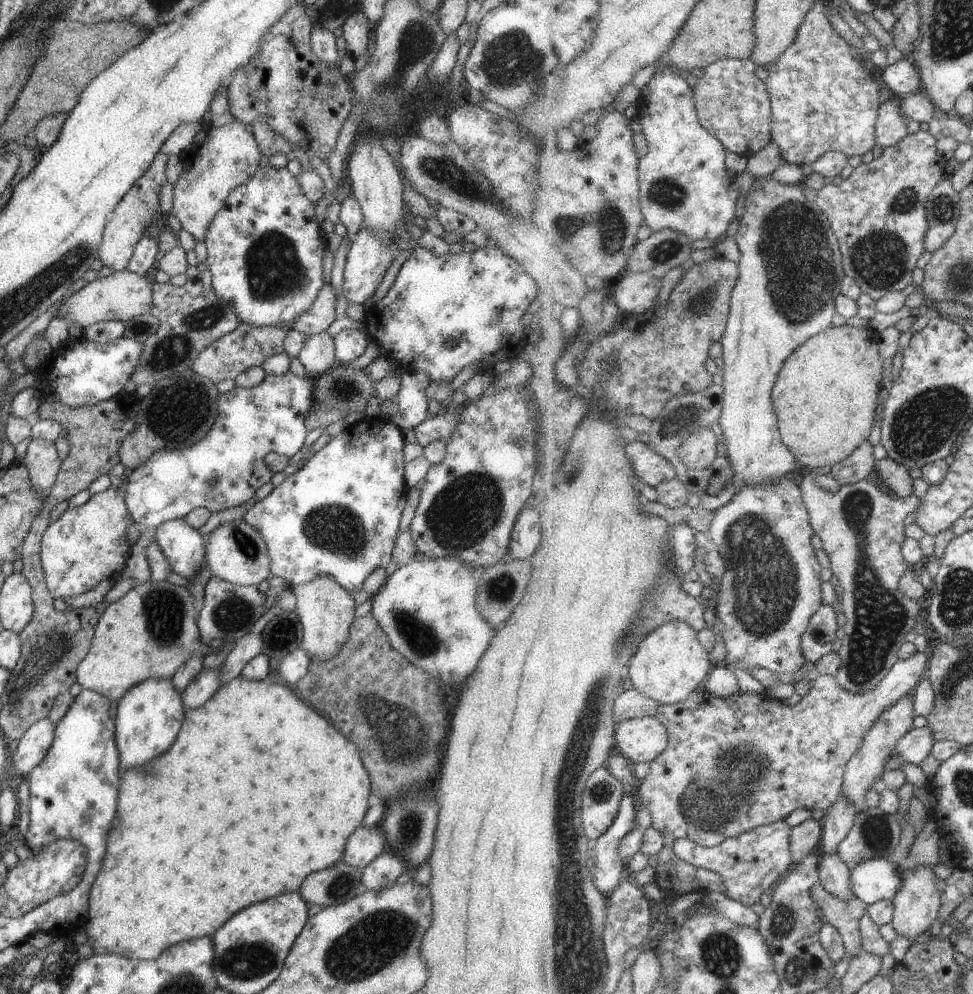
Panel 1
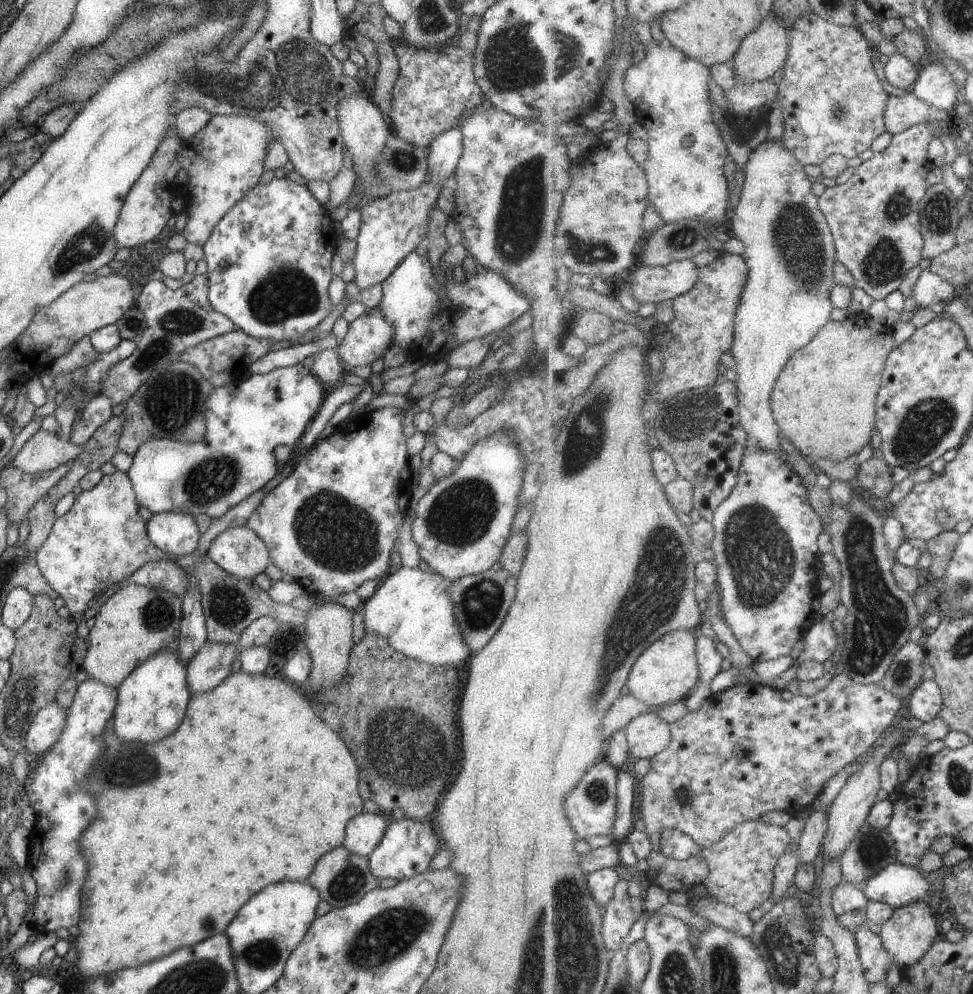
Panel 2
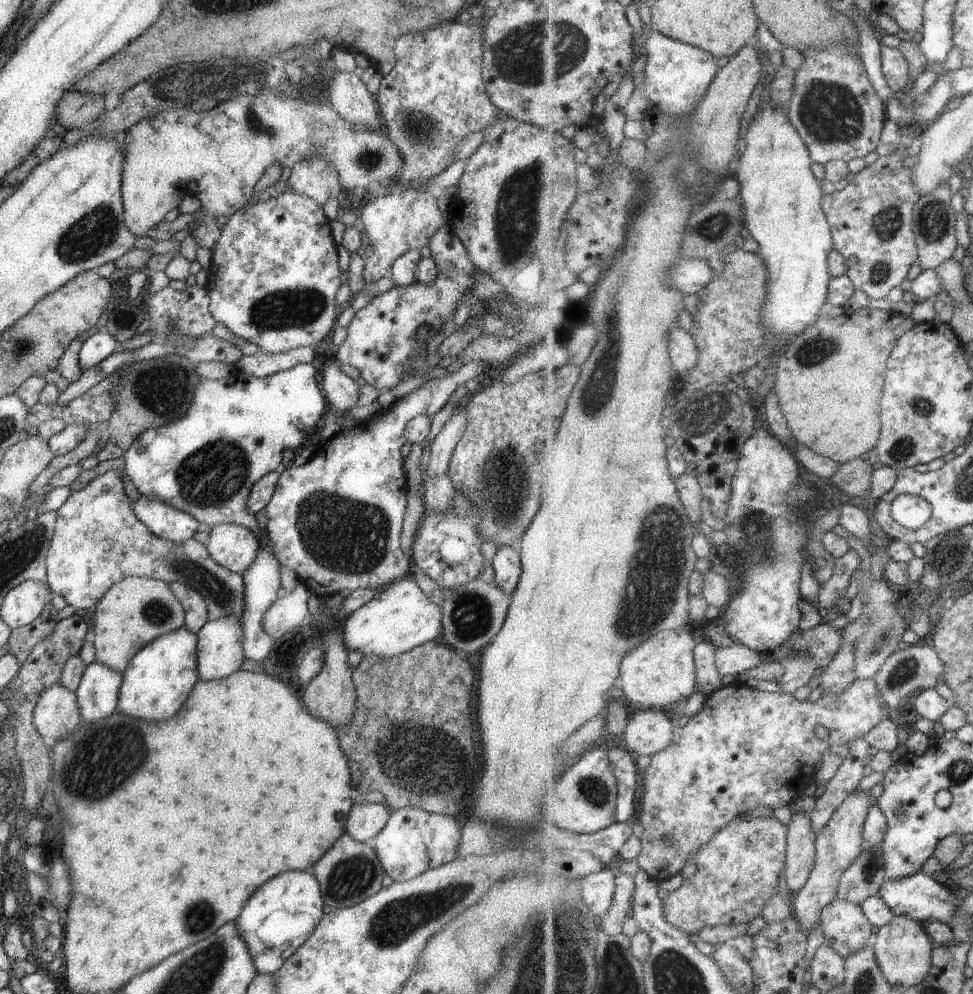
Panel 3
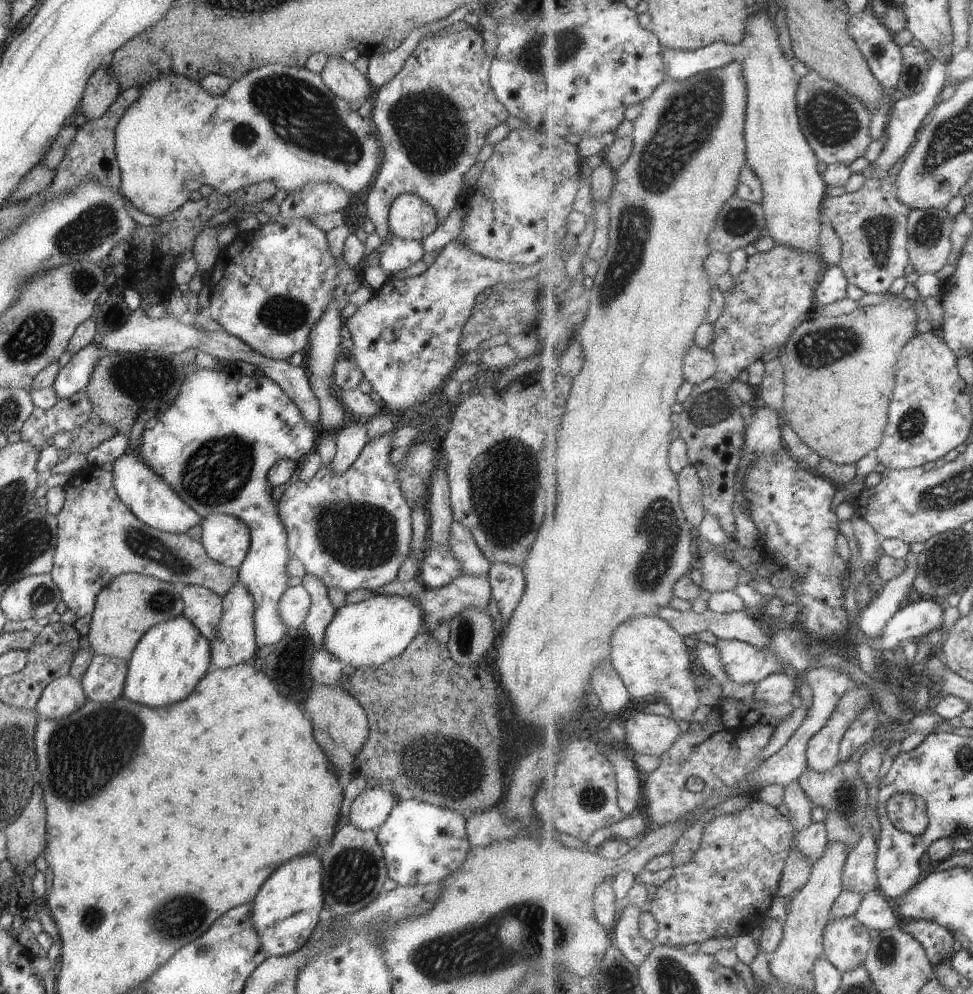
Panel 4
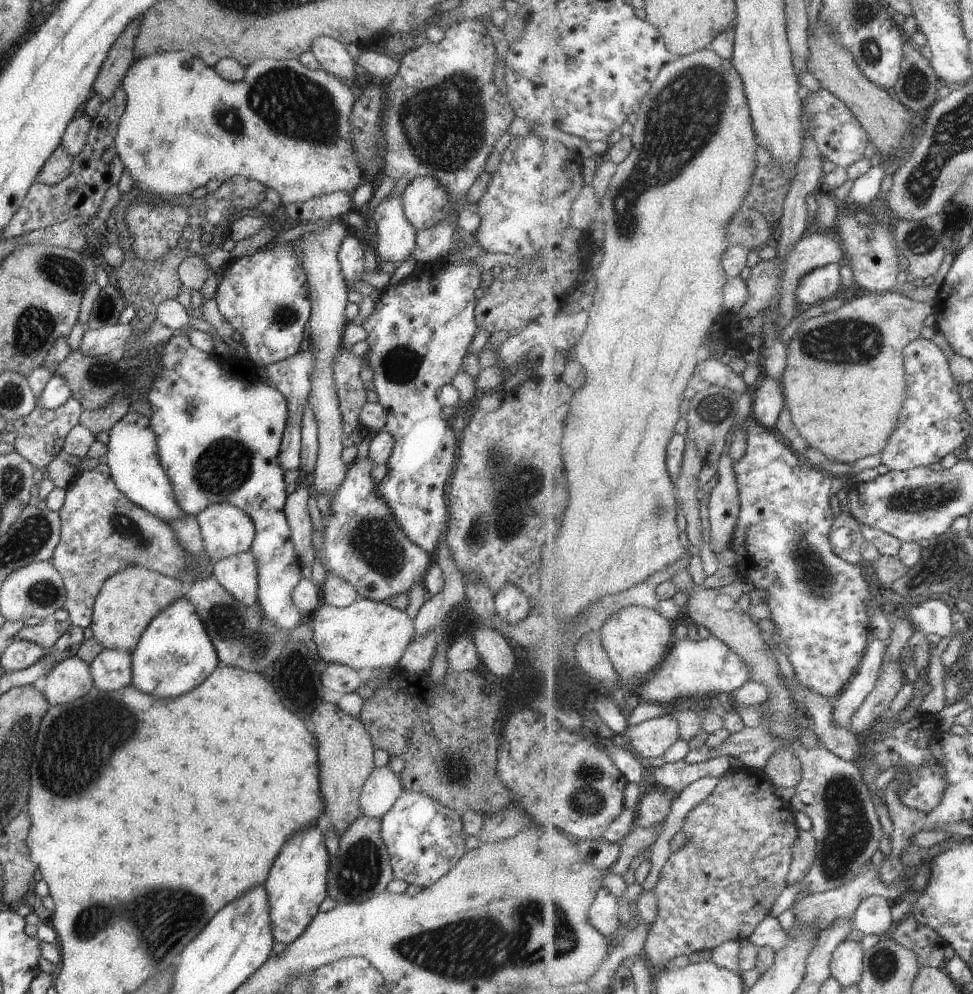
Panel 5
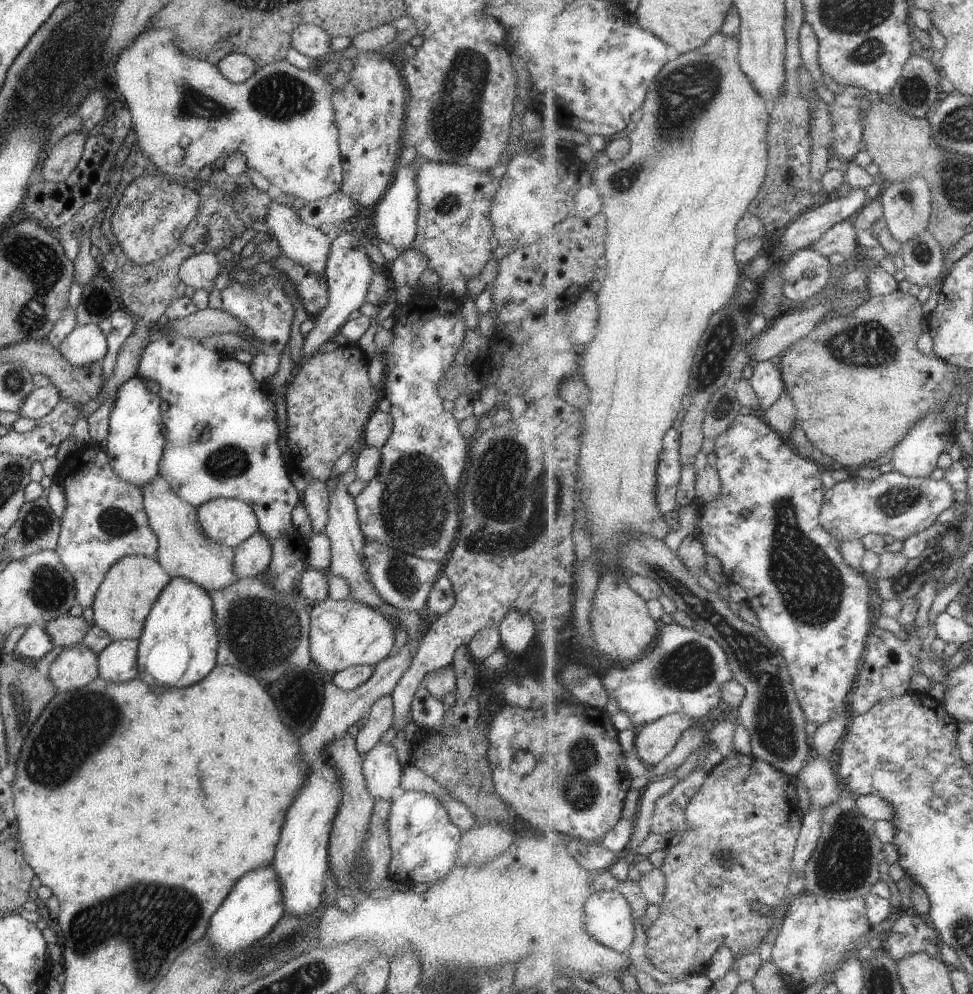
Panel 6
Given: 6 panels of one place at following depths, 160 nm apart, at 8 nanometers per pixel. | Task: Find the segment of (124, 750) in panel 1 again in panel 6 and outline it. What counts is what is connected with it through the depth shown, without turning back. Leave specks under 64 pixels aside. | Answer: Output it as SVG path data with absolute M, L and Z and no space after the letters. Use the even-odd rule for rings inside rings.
M173 577L152 602L138 636L137 677L145 684L186 687L216 665L216 622L208 592L186 578Z

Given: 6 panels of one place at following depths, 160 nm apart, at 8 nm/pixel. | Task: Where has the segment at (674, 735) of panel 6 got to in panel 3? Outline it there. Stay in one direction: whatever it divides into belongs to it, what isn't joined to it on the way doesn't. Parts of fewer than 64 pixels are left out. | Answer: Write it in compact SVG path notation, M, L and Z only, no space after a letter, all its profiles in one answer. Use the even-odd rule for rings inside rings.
M645 710L636 714L624 732L627 749L634 755L648 756L663 752L674 742L676 720L670 716L668 710Z

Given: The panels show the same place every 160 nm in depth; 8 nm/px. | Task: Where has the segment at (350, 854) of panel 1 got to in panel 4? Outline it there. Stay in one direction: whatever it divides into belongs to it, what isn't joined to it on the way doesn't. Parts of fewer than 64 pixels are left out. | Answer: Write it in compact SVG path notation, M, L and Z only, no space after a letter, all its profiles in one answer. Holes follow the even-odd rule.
M383 784L365 787L351 802L347 820L362 831L376 831L385 822L394 803L393 791L385 790Z

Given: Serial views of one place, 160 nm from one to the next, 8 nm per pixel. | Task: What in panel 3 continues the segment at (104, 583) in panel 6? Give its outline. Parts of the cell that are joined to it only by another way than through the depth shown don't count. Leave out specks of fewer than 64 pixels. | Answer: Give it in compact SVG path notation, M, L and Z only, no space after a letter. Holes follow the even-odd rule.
M123 577L112 584L92 613L95 661L122 673L129 659L160 634L185 626L184 612L166 582L147 577Z

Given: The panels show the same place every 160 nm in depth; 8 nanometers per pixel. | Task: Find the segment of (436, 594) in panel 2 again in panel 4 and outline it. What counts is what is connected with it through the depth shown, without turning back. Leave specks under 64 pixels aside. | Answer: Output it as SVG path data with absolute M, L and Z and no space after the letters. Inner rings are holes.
M374 595L357 603L339 607L324 628L323 646L336 659L353 668L379 666L400 655L422 630L422 610L411 600L399 595Z

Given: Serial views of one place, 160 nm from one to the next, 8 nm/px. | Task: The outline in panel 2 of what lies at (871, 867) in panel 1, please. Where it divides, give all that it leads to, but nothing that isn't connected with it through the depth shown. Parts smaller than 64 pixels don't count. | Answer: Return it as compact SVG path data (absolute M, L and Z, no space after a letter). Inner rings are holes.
M895 862L871 876L863 892L868 902L883 902L895 909L913 902L930 902L933 886L921 873L919 867Z

